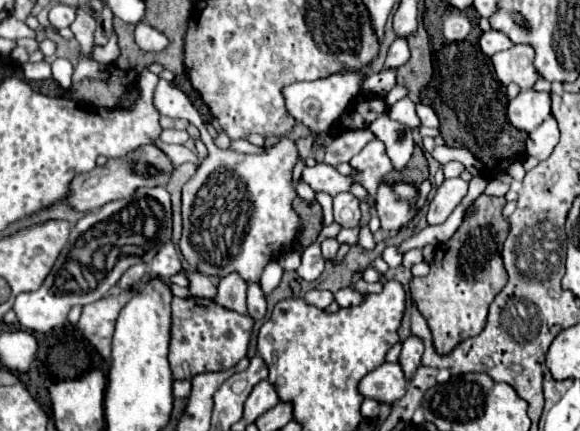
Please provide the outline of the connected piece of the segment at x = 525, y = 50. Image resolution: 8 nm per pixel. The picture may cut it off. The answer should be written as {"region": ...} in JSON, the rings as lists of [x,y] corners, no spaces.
{"region":[[[513,45],[507,51],[501,51],[491,57],[495,75],[503,85],[517,83],[521,89],[531,89],[533,83],[539,79],[533,67],[535,51],[529,45]]]}

